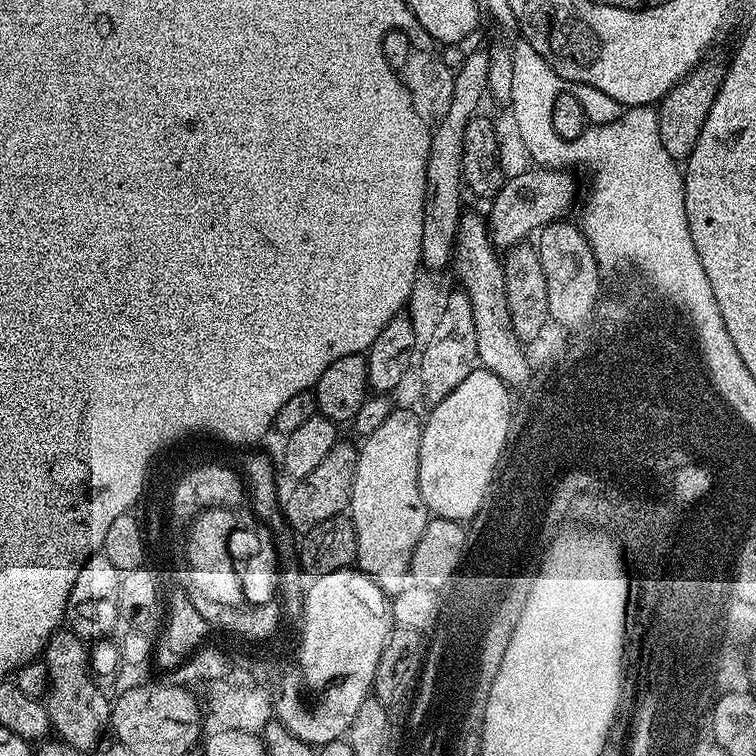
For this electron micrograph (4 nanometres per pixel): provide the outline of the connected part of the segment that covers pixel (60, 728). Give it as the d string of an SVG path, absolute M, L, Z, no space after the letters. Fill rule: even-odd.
M57 630L42 653L42 660L48 663L46 707L51 731L81 754L87 754L99 742L104 727L105 730L109 727L113 707L109 698L104 697L103 690L95 684L97 681L89 665L89 657L85 641L78 639L70 630Z

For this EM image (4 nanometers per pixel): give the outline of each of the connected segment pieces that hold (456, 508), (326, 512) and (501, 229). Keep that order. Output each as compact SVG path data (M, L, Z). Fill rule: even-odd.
M478 366L446 398L435 401L428 420L423 421L424 433L420 443L420 465L418 466L418 482L424 505L428 507L433 517L441 520L459 520L468 522L473 519L484 504L484 485L488 483L489 472L496 461L496 454L500 451L500 444L504 438L504 429L510 425L512 414L511 395L503 379L498 374Z
M337 442L326 458L310 471L310 474L301 479L292 493L287 493L282 507L284 517L288 519L288 525L293 533L303 534L310 531L318 522L326 522L326 518L334 518L341 515L349 507L352 498L352 487L356 477L357 445Z
M541 167L532 171L536 172L509 175L491 197L492 209L486 212L486 223L488 234L497 249L507 250L521 243L533 235L532 231L535 233L547 227L577 203L576 180L571 171Z

